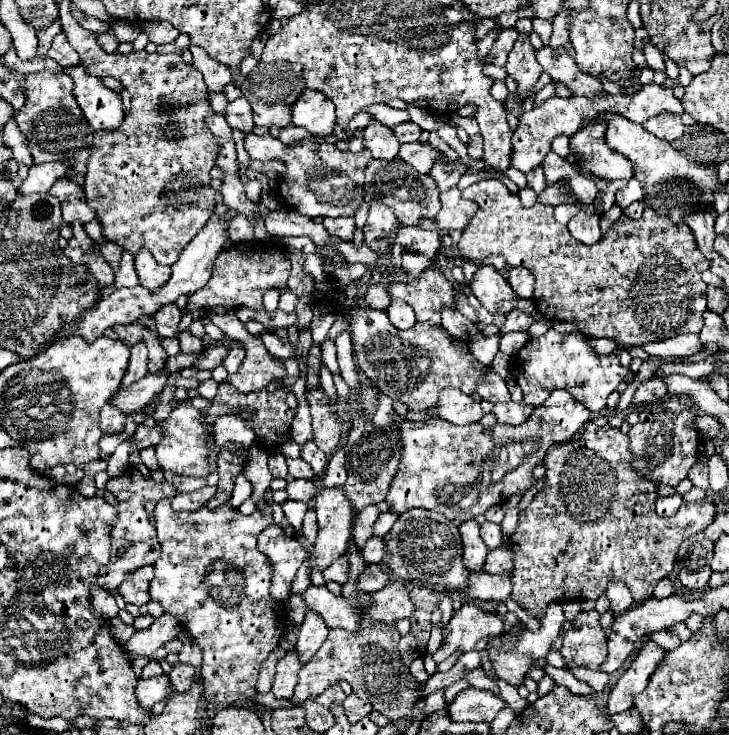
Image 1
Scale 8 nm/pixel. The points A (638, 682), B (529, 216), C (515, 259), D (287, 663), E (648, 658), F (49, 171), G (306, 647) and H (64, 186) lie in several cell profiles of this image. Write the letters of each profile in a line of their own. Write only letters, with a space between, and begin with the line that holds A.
A E
B C
D
F
G
H

